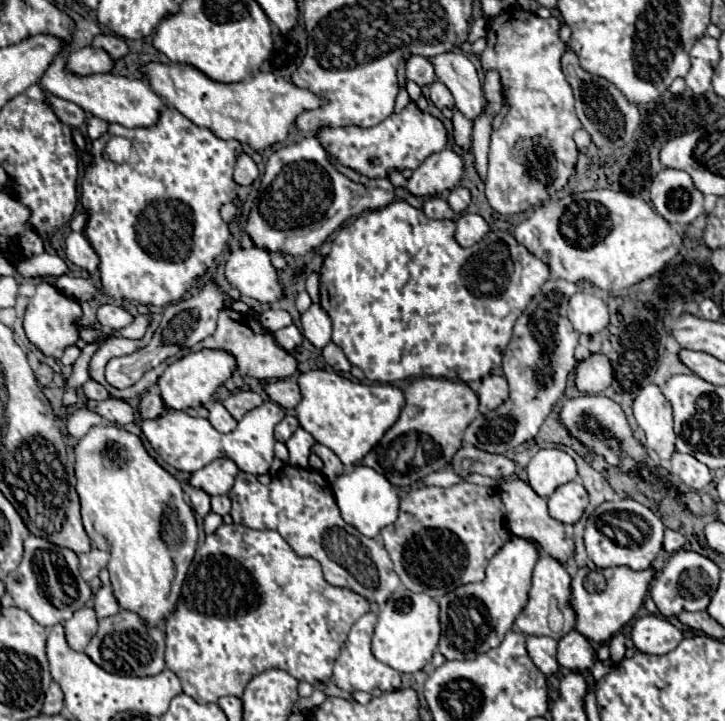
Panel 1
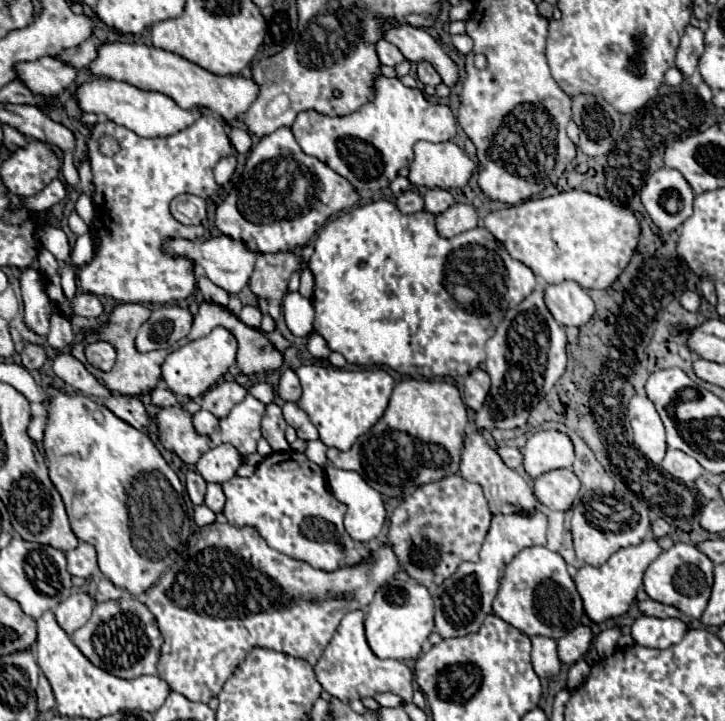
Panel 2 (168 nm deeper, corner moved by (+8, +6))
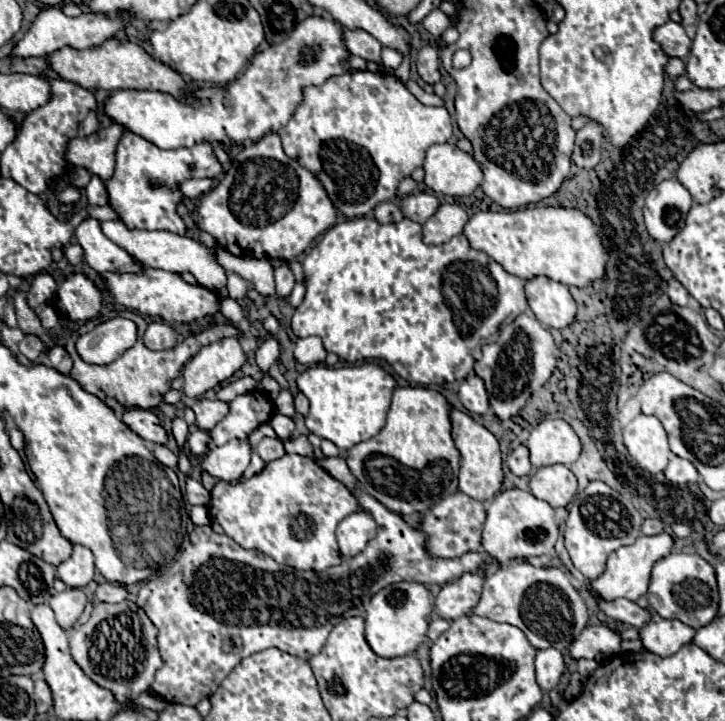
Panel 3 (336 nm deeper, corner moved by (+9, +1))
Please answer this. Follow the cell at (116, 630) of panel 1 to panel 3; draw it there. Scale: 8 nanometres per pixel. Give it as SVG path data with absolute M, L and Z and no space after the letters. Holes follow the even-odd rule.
M96 601L90 619L70 635L70 653L82 671L100 687L110 689L120 703L148 691L154 673L162 667L156 627L134 601L118 605Z

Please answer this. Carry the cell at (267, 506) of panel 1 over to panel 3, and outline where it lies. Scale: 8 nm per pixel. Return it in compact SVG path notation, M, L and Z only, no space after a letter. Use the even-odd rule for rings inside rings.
M302 455L270 461L258 475L238 485L218 481L210 493L210 517L244 549L256 549L294 569L324 571L340 563L336 525L360 505L354 495L318 463Z

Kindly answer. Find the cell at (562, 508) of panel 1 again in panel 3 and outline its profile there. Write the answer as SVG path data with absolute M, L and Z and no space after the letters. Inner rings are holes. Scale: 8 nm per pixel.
M550 465L538 469L530 477L530 491L536 499L542 499L556 507L566 507L576 495L578 481L574 473L564 465Z

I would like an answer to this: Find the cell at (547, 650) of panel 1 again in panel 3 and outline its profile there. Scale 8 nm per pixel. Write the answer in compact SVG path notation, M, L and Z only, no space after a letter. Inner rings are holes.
M550 647L546 651L536 653L536 681L542 689L550 691L560 683L564 673L564 657L558 649Z

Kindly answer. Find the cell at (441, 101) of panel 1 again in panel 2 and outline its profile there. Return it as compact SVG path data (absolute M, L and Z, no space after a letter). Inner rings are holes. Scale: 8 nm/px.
M419 62L419 64L417 64L417 78L419 78L423 84L429 84L429 86L441 84L441 76L439 76L437 70L433 68L433 64L429 64L429 62Z

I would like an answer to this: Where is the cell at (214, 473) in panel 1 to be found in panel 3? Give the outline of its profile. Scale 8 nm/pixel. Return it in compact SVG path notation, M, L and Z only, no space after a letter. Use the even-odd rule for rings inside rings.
M234 439L222 447L214 447L212 451L208 451L200 461L200 469L214 479L234 481L242 477L242 473L250 465L250 453L252 449L248 445L248 439Z

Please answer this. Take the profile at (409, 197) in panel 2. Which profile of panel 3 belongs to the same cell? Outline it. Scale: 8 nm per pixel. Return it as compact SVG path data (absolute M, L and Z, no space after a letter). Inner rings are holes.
M380 203L376 209L374 209L374 217L376 221L380 223L398 223L404 219L402 215L402 207L398 207L398 203Z

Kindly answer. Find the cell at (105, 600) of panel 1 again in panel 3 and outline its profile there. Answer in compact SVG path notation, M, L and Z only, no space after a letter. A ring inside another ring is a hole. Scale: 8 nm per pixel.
M102 583L96 589L96 599L104 603L122 603L128 597L128 591L116 583Z

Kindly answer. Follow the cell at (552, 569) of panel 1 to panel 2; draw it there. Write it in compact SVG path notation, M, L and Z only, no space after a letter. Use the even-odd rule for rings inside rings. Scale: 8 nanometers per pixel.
M533 546L519 552L505 568L501 586L493 600L493 614L527 636L563 638L581 622L581 596L567 572L565 560L543 546Z

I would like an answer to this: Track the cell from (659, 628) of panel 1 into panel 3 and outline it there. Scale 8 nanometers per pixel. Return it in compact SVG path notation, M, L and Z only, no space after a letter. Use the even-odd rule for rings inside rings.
M656 619L642 627L638 633L644 649L660 657L674 655L682 645L690 643L696 635L696 631L690 625L678 619Z

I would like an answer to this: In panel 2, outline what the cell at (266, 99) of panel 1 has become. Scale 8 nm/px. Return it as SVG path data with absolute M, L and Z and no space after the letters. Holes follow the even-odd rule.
M103 42L97 46L97 56L89 64L89 72L97 78L123 80L141 90L155 90L173 98L181 108L203 106L217 112L223 120L237 120L251 102L255 102L259 88L255 82L243 76L217 76L213 72L203 70L201 66L173 54L167 50L159 50L145 44L127 44L127 42Z

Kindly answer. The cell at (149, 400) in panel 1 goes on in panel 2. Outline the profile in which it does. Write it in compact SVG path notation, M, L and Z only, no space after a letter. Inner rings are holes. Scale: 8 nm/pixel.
M157 386L153 392L151 392L151 400L155 406L161 406L161 408L167 408L167 406L175 406L177 404L177 396L165 388L165 386Z

